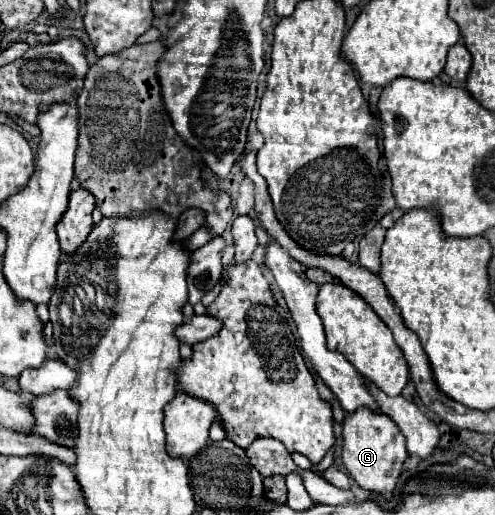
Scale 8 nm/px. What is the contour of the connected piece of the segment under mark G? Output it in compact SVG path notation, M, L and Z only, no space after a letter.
M357 408L355 412L345 412L345 418L341 422L343 428L343 452L341 462L351 474L351 478L365 490L391 494L397 476L403 470L403 462L409 456L405 448L405 436L397 428L397 424L379 412L373 412L369 408Z

